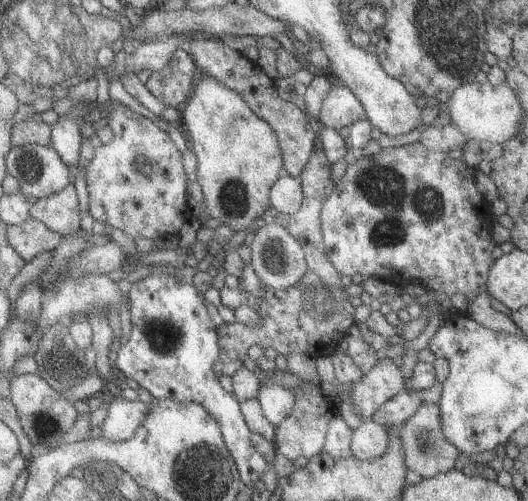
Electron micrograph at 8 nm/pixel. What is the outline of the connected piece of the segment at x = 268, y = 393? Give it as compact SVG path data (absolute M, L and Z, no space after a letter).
M265 383L260 384L255 398L263 416L276 426L291 412L295 394L278 384Z

